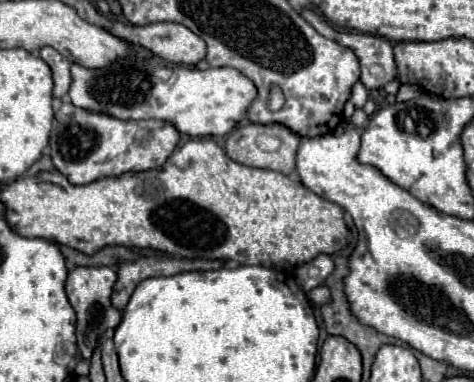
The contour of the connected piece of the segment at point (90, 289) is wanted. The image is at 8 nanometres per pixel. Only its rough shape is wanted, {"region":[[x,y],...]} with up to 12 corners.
{"region":[[74,268],[66,294],[76,312],[78,356],[90,360],[122,312],[112,304],[118,274]]}

